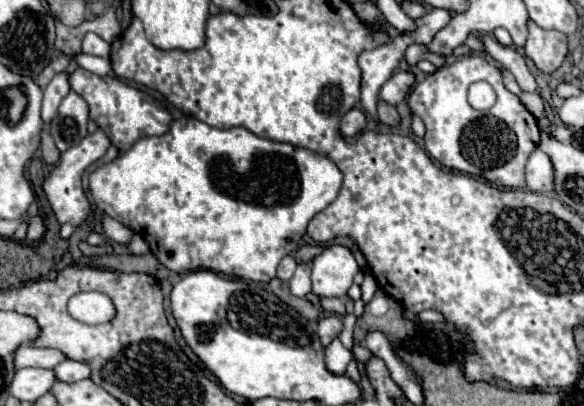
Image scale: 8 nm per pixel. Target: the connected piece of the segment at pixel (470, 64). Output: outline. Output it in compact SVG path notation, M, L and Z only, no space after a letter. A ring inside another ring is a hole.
M476 52L462 56L454 64L428 74L412 88L408 108L414 116L420 116L426 126L424 148L430 158L438 160L450 170L482 176L494 186L526 188L524 166L540 141L540 133L531 133L532 130L538 130L538 122L526 110L520 98L504 86L502 70L484 54ZM476 80L488 80L498 94L496 104L486 112L474 110L466 100L468 86Z

